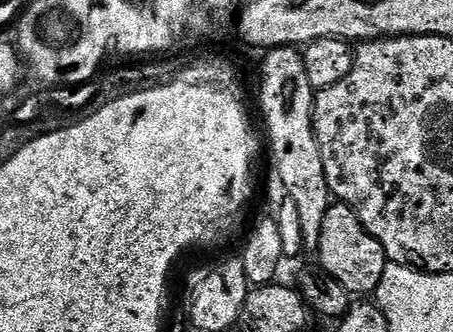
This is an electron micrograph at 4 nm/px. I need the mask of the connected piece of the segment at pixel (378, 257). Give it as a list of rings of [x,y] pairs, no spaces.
[[[336,201],[328,208],[326,218],[322,220],[322,237],[318,252],[319,266],[338,285],[342,285],[349,296],[368,297],[371,291],[380,291],[382,273],[390,262],[388,254],[374,237],[370,237],[368,230],[358,221],[351,207]]]

